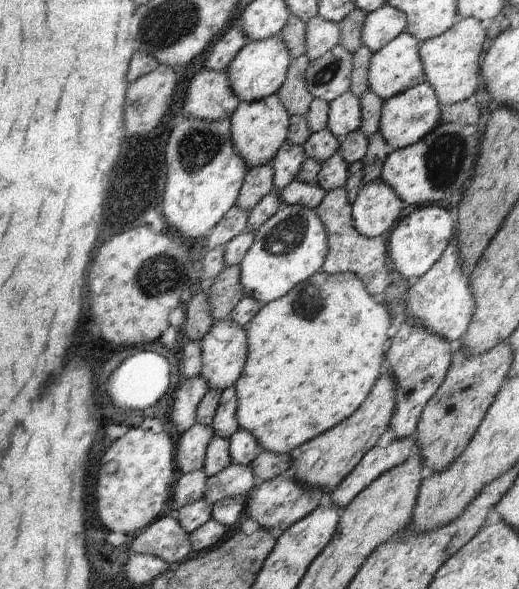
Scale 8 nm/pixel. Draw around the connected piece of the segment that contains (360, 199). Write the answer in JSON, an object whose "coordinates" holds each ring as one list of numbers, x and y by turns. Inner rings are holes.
{"coordinates":[[381,178,359,188,355,201,351,203,351,215,354,228,363,237,386,237,394,226,394,222,400,219,402,209,406,204,398,198,398,195]]}

